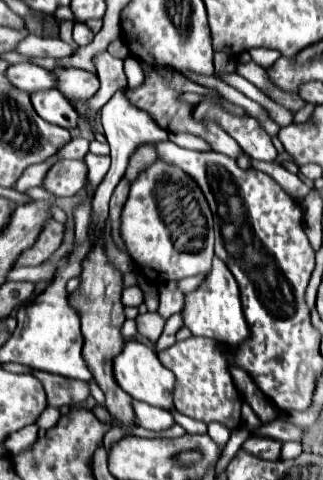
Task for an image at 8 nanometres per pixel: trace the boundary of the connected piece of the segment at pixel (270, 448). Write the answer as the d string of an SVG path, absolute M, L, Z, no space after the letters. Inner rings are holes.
M251 435L241 445L241 449L247 451L247 453L253 453L255 457L261 457L265 461L277 461L279 459L279 451L281 451L281 443L279 441L273 441L273 439Z

